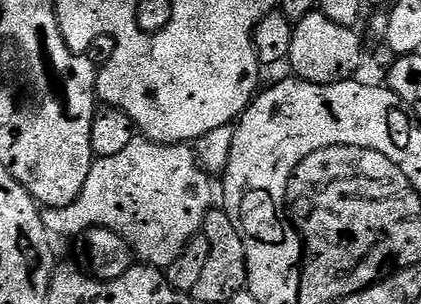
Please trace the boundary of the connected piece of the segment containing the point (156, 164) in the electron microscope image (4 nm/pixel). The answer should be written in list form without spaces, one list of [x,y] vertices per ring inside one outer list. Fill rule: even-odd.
[[[135,136],[132,140],[132,144],[128,144],[128,148],[124,148],[124,152],[120,152],[116,156],[99,158],[91,164],[90,171],[88,172],[88,180],[84,180],[84,188],[80,188],[80,196],[76,196],[76,200],[72,204],[68,204],[62,208],[45,207],[45,209],[41,211],[42,223],[50,235],[58,237],[59,234],[62,238],[74,238],[77,234],[78,237],[85,235],[86,231],[91,230],[94,226],[108,228],[112,232],[116,232],[120,235],[145,265],[167,268],[166,266],[172,265],[173,262],[181,256],[182,249],[184,249],[194,237],[199,237],[202,225],[206,219],[206,213],[211,210],[216,202],[216,190],[215,187],[214,190],[210,187],[210,182],[212,182],[211,175],[207,174],[206,171],[202,169],[201,164],[198,163],[197,153],[195,153],[189,145],[165,146],[159,142],[152,142],[149,138]]]

